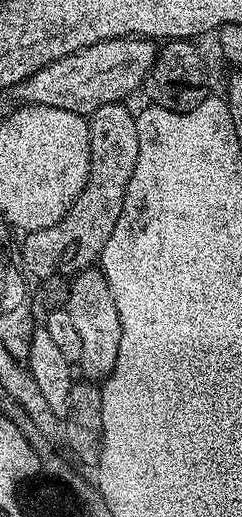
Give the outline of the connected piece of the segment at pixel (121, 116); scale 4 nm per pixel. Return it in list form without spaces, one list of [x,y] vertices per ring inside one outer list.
[[[124,103],[108,104],[88,117],[89,177],[75,205],[76,211],[81,211],[81,224],[76,220],[76,215],[70,214],[55,226],[28,233],[29,248],[33,251],[33,268],[37,274],[50,271],[49,251],[57,252],[55,272],[58,276],[72,277],[76,268],[89,270],[100,261],[103,246],[107,246],[107,238],[111,238],[115,222],[119,222],[127,182],[131,182],[131,174],[139,158],[137,117],[125,107]]]

